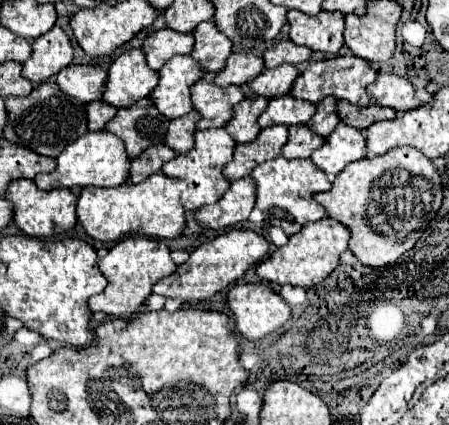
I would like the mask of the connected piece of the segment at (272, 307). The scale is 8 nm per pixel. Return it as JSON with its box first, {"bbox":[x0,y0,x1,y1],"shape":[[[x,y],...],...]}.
{"bbox":[228,283,292,341],"shape":[[[262,283],[234,285],[228,293],[228,305],[236,317],[238,331],[254,341],[280,329],[292,317],[288,303]]]}

